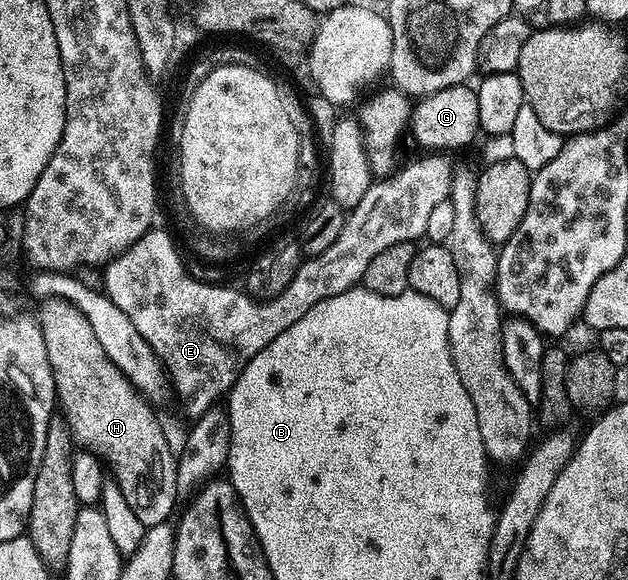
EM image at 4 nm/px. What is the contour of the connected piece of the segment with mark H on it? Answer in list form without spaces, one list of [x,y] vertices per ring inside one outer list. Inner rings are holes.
[[[46,301],[39,307],[36,322],[42,330],[44,349],[48,349],[54,393],[75,444],[93,451],[107,463],[112,478],[120,485],[120,493],[124,493],[132,513],[146,528],[167,522],[169,515],[175,514],[174,502],[180,498],[176,485],[178,464],[153,409],[100,349],[92,325],[79,310],[57,301]]]

